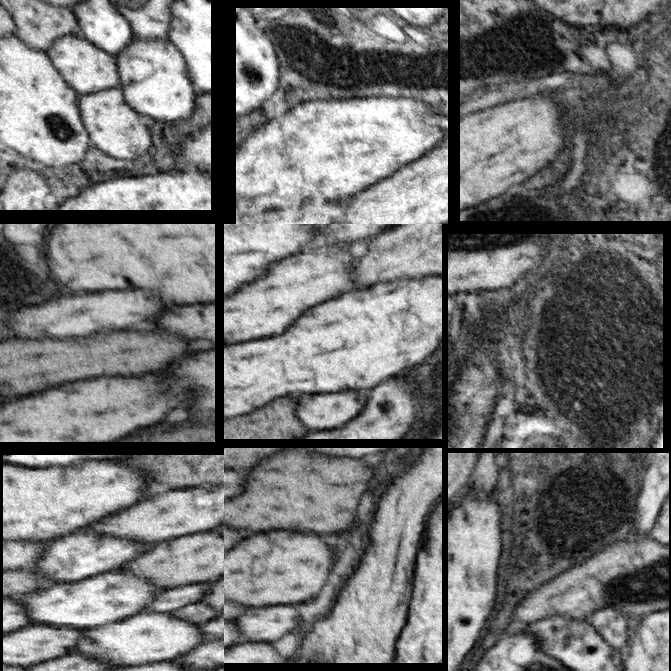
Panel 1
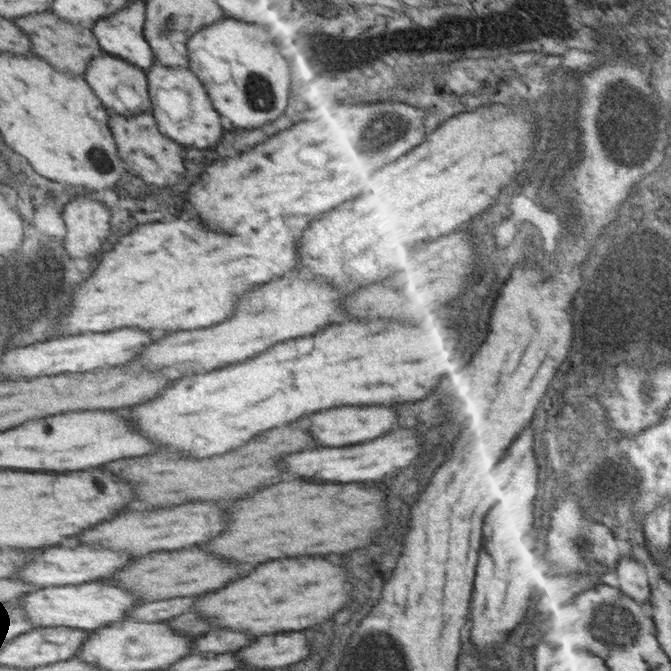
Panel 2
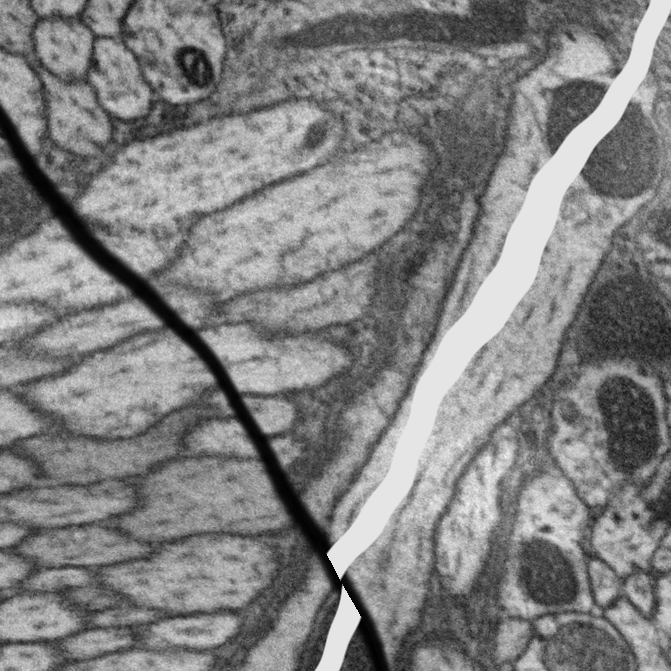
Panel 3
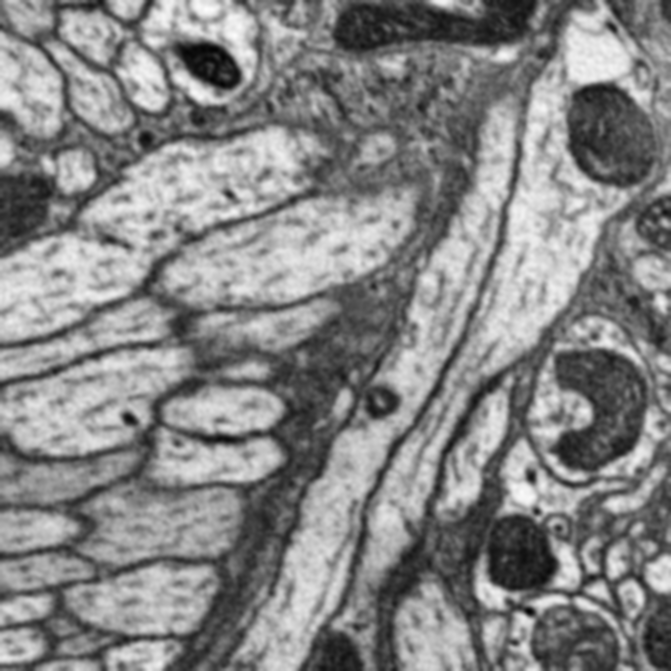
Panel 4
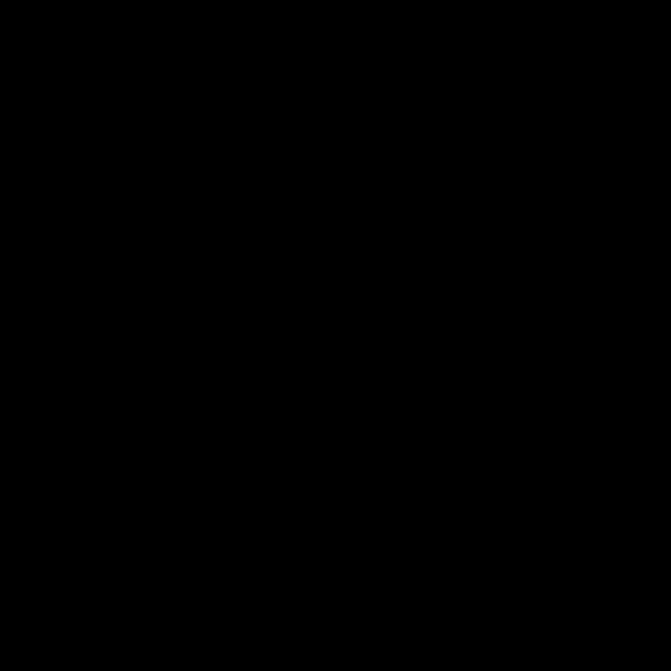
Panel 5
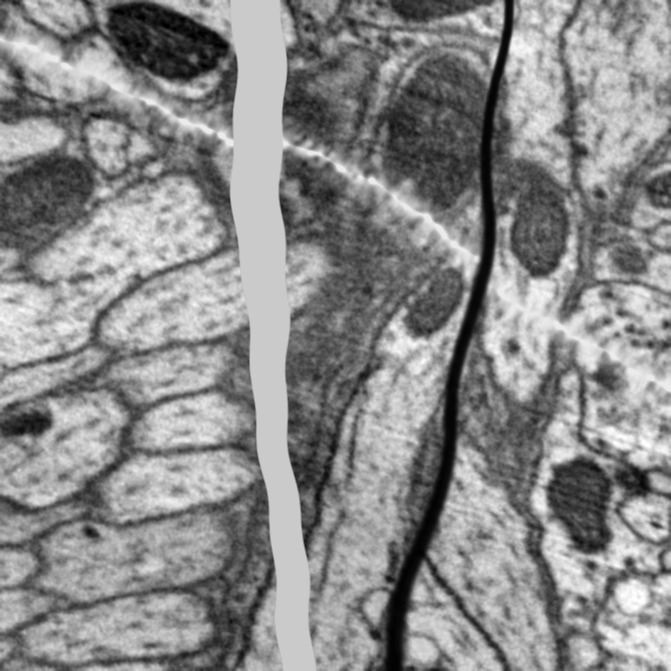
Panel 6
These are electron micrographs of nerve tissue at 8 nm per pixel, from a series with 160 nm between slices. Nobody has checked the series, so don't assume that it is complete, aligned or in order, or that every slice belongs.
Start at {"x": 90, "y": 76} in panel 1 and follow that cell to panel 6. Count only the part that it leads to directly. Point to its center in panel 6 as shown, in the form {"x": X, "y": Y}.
{"x": 55, "y": 2}

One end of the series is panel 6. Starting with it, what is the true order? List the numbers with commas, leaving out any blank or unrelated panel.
6, 4, 3, 2, 1

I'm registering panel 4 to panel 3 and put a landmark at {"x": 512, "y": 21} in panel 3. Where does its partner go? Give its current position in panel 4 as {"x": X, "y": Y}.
{"x": 530, "y": 27}

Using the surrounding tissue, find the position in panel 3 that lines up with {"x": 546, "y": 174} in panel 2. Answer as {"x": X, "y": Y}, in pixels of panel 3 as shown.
{"x": 500, "y": 181}

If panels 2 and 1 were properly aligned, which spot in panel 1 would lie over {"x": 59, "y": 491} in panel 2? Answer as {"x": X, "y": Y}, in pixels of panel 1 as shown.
{"x": 25, "y": 490}

